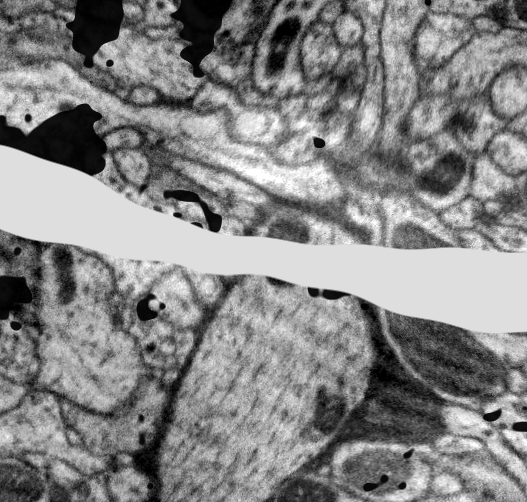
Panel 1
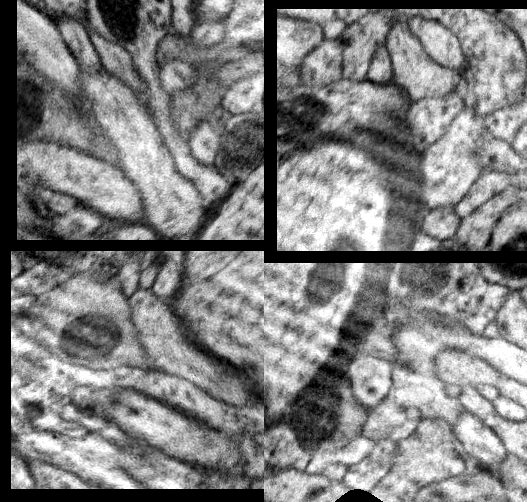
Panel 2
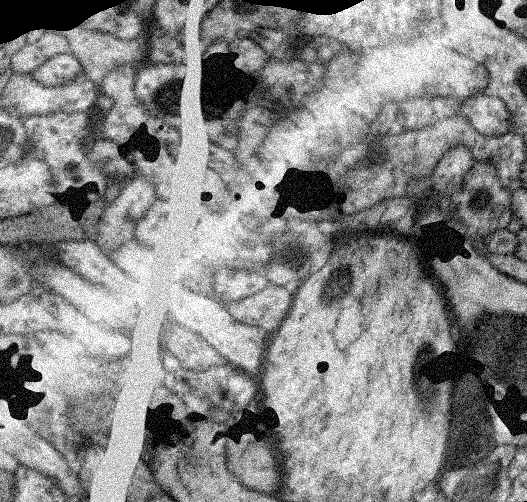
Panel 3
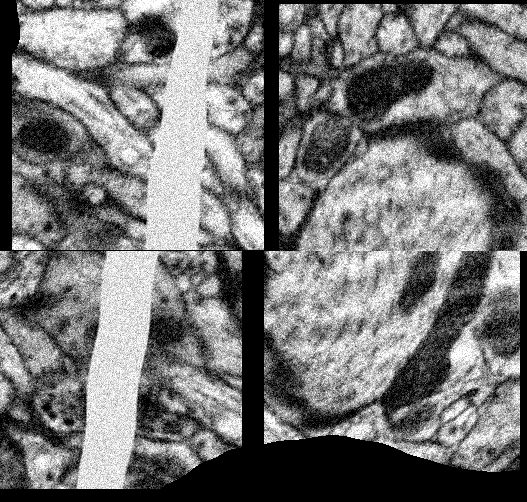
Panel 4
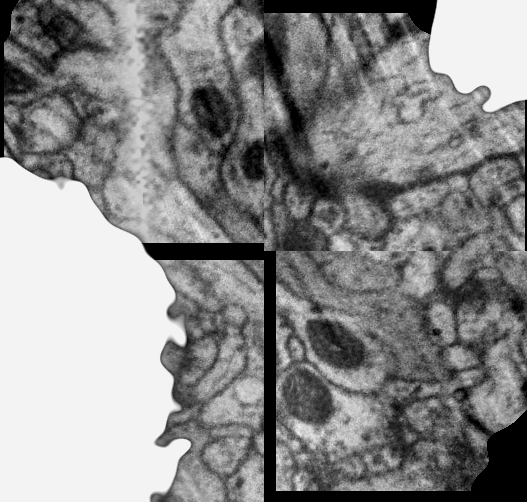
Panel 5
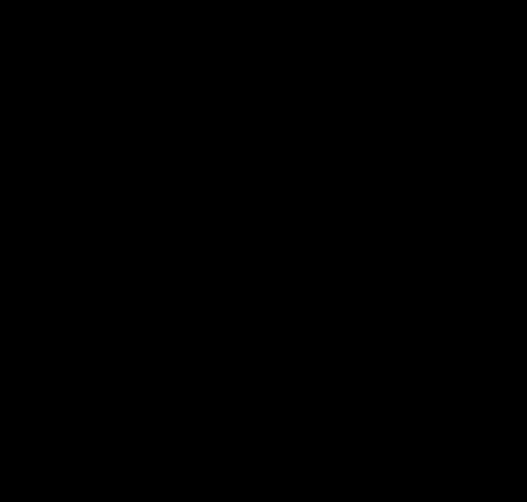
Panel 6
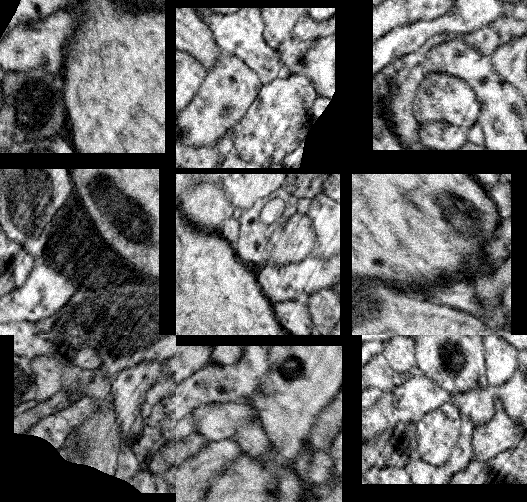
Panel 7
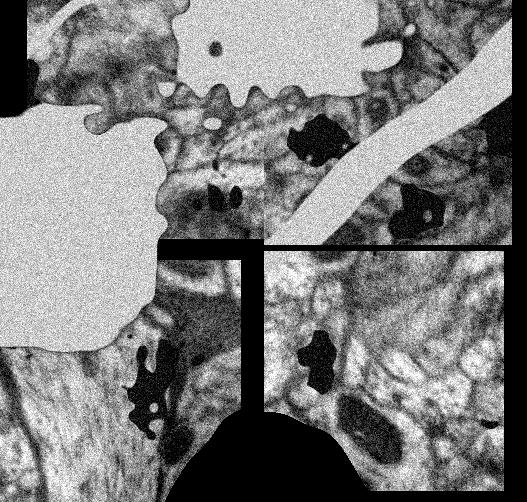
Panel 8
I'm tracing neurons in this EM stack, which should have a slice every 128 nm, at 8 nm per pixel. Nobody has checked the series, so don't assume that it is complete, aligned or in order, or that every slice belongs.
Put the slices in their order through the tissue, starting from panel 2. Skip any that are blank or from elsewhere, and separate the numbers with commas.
2, 4, 3, 7, 1, 8, 5

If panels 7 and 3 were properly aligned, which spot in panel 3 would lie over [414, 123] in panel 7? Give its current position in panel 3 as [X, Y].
[356, 149]

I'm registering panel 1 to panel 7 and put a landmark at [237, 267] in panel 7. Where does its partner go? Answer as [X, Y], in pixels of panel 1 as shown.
[206, 338]

